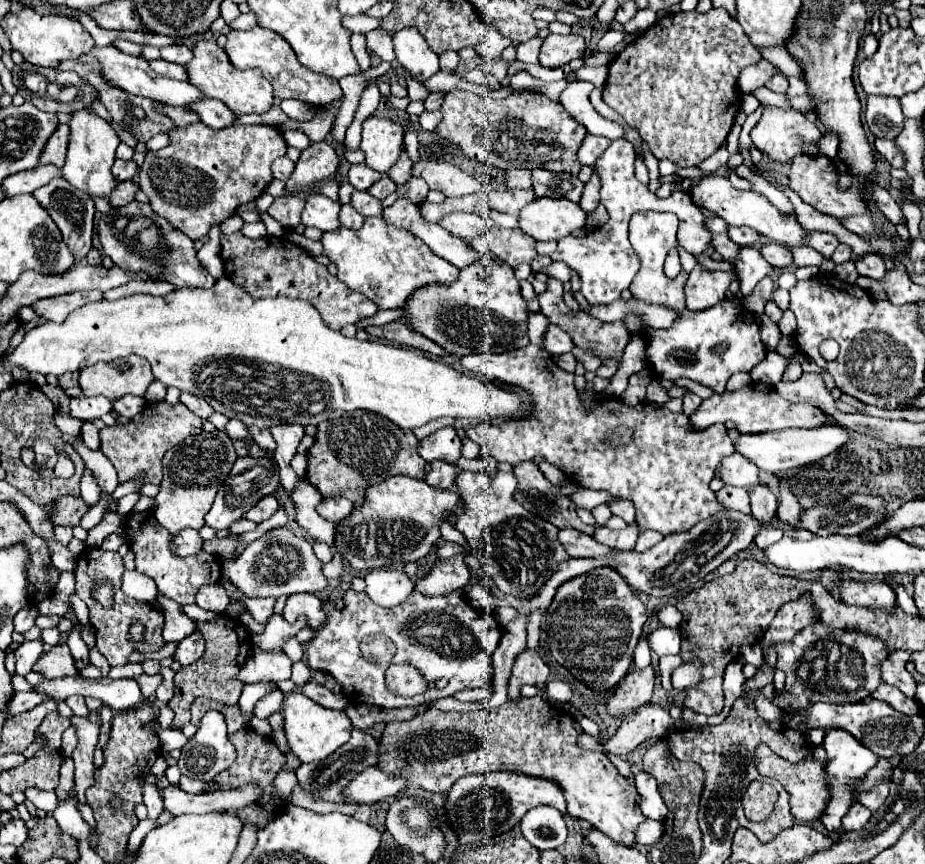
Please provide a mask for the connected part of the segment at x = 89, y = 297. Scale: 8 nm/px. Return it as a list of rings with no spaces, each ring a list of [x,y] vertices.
[[[77,291],[73,295],[61,295],[61,297],[41,299],[41,301],[37,301],[31,307],[33,307],[35,315],[39,315],[39,317],[43,317],[47,321],[63,323],[71,311],[79,309],[81,305],[99,301],[99,299],[103,299],[103,295],[99,291]]]

